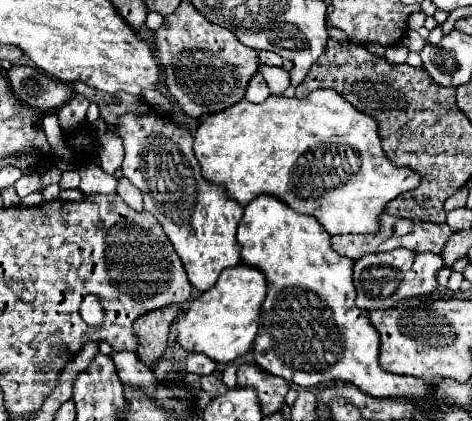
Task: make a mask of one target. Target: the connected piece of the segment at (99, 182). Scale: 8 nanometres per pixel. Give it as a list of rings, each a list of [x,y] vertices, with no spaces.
[[[89,162],[85,166],[79,168],[79,176],[81,176],[81,184],[79,190],[87,196],[103,192],[103,194],[117,194],[117,178],[105,174],[101,170],[101,166],[97,166],[95,162]]]

